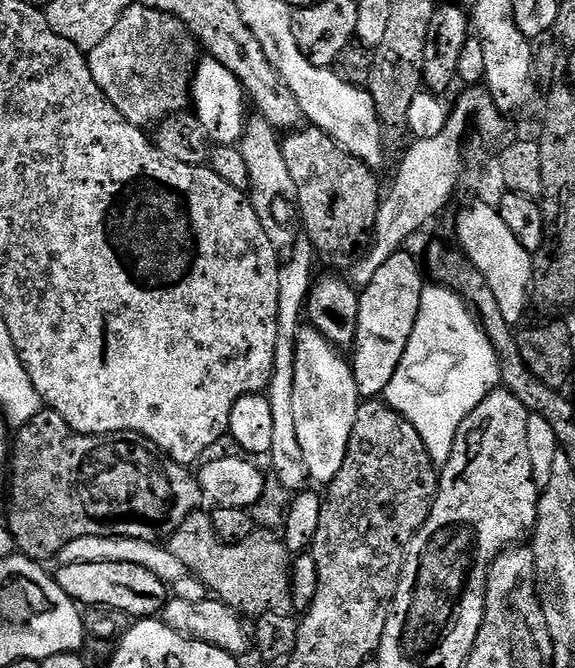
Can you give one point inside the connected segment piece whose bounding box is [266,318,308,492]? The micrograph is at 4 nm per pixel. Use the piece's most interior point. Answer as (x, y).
(286, 455)

